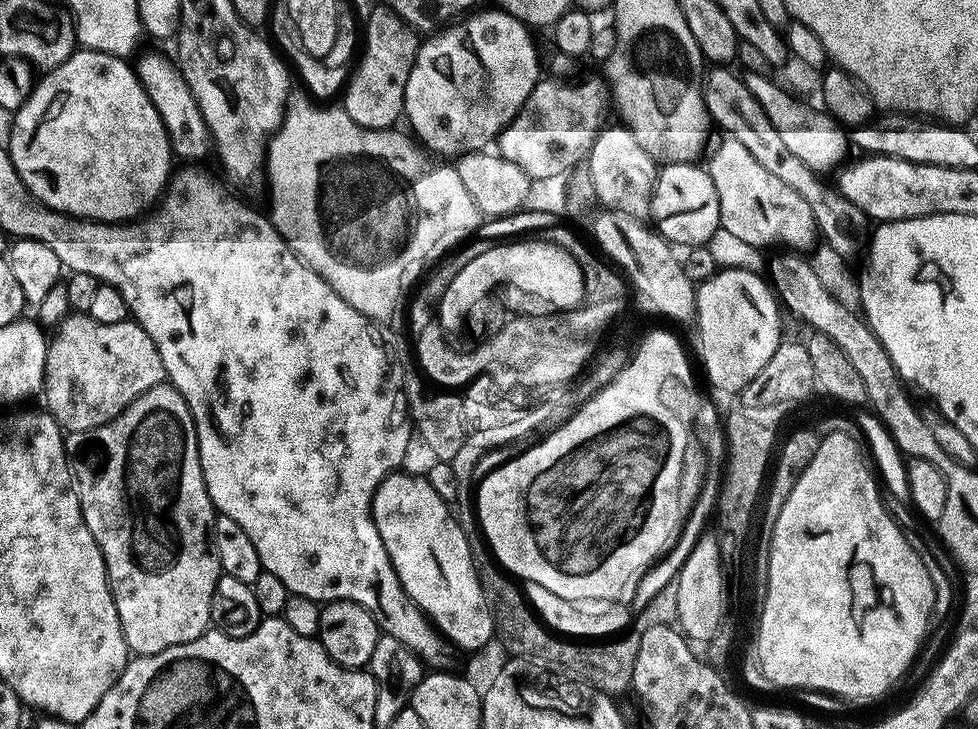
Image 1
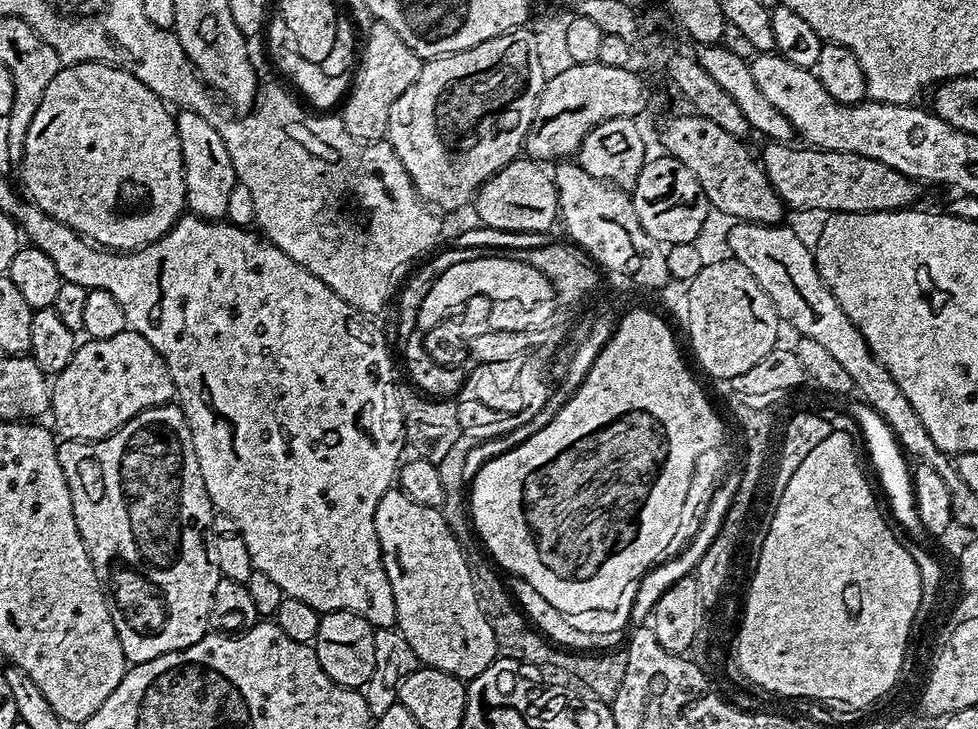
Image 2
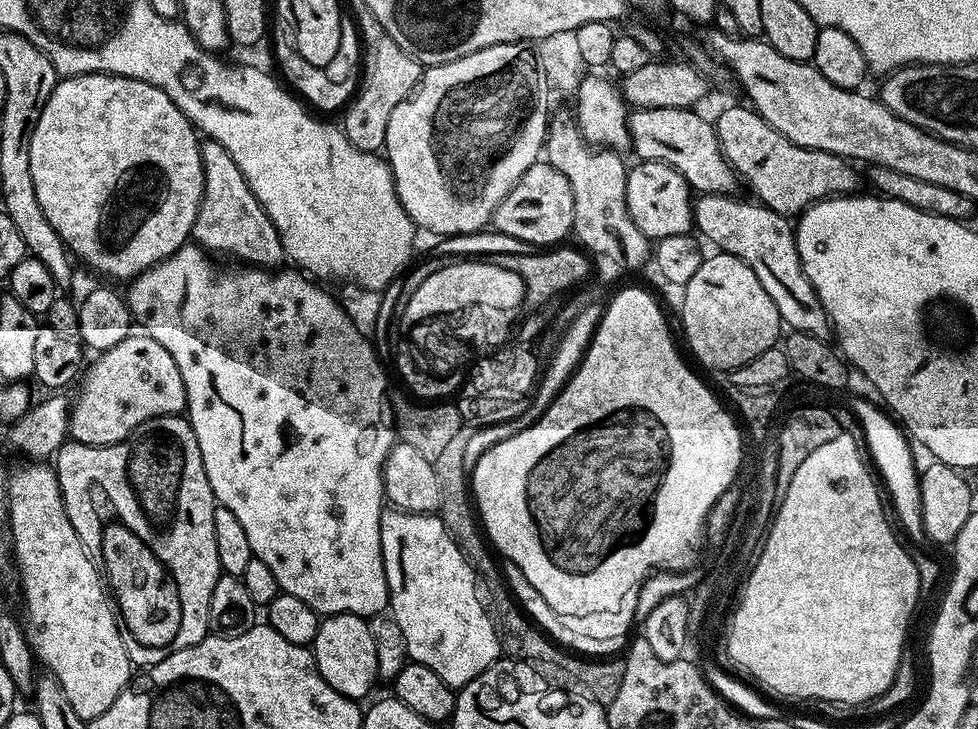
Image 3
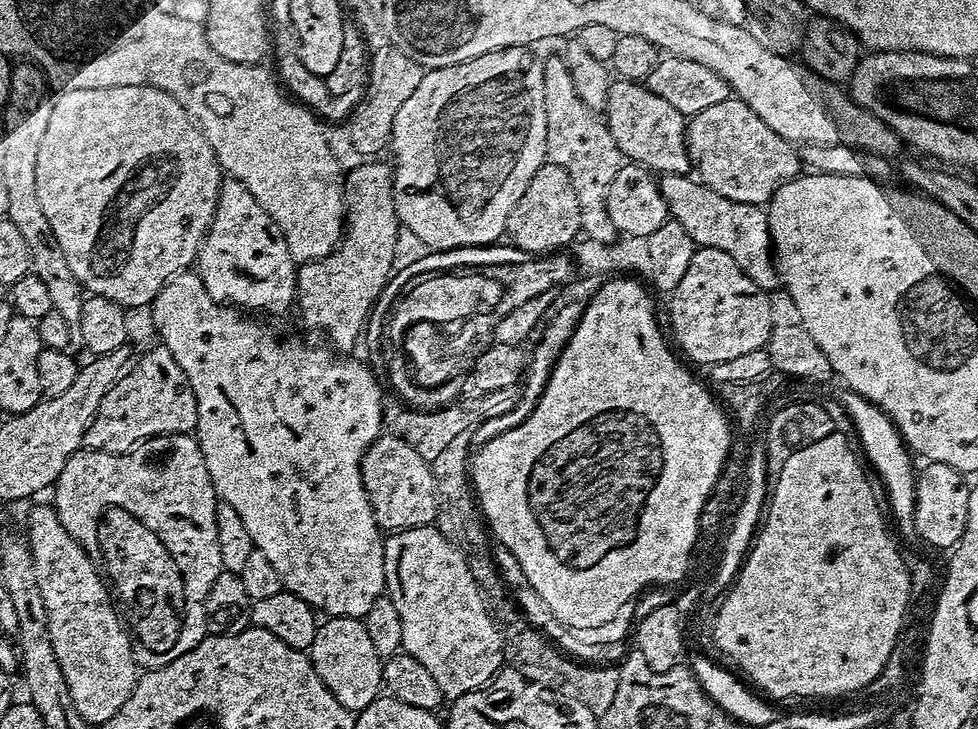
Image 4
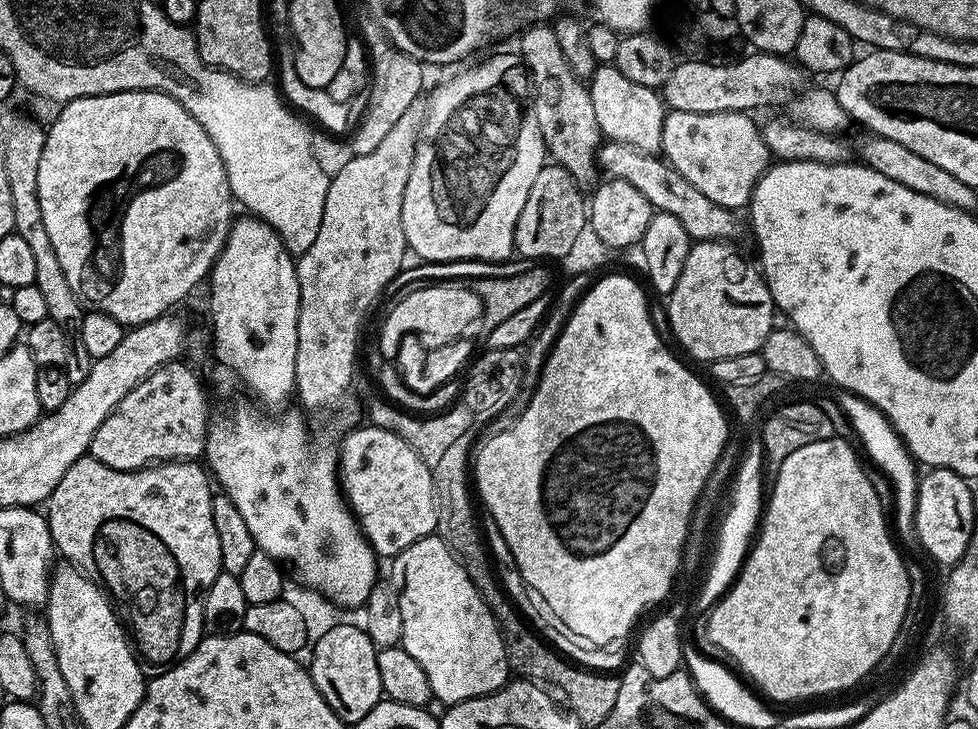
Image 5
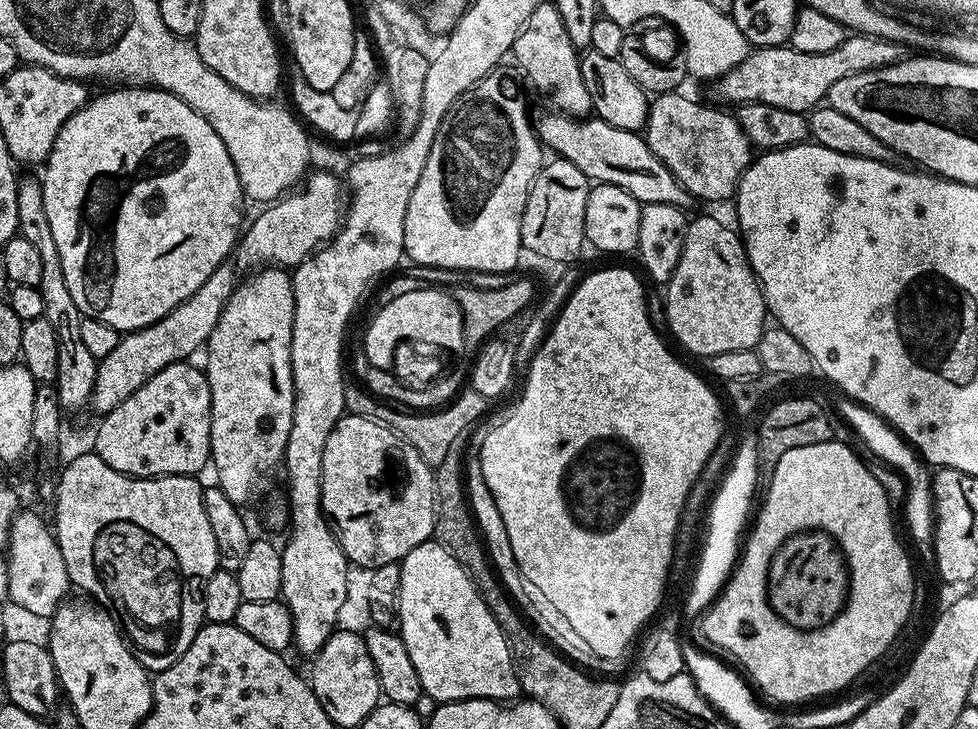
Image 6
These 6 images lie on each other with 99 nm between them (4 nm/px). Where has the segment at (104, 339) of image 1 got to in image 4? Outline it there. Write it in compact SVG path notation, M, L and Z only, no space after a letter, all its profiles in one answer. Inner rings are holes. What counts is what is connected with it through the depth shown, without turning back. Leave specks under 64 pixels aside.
M163 346L152 348L136 364L133 372L117 379L105 392L88 426L86 444L92 450L123 454L150 436L169 432L191 433L196 427L196 399L178 362Z

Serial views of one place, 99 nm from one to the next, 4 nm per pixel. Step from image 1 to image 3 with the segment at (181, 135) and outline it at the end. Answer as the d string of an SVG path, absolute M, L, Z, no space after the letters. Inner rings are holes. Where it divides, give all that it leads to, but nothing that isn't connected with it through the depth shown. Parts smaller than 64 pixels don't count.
M208 138L201 143L200 161L204 171L204 196L194 218L191 239L209 253L221 252L248 266L275 269L279 265L276 263L285 259L280 235L250 190L242 170L238 170L234 158L230 158L220 143Z

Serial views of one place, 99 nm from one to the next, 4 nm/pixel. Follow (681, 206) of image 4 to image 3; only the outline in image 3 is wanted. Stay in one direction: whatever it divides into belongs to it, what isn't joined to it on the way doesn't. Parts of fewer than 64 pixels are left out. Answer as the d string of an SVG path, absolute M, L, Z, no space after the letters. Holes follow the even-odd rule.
M703 193L693 203L693 225L699 235L718 244L722 252L736 256L762 282L762 290L770 294L781 321L791 331L811 336L827 337L830 332L828 316L820 304L820 295L810 286L798 258L795 231L791 221L759 202L736 200L727 193Z

